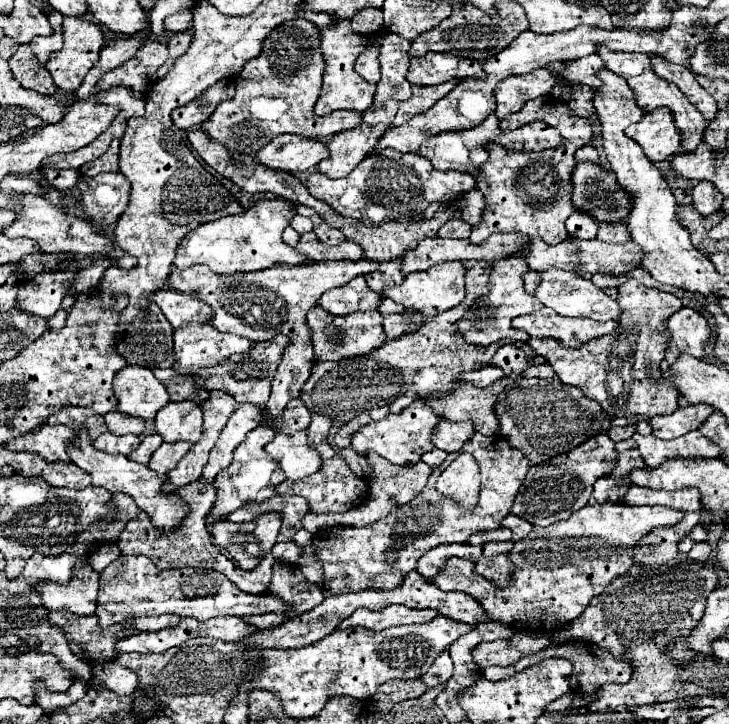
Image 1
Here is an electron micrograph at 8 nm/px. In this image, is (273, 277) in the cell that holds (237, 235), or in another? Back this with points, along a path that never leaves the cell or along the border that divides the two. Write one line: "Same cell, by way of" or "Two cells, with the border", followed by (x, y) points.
Two cells, with the border (192, 266), (208, 266), (216, 274), (235, 274), (244, 273), (245, 271), (265, 270), (281, 263), (296, 265), (309, 261)

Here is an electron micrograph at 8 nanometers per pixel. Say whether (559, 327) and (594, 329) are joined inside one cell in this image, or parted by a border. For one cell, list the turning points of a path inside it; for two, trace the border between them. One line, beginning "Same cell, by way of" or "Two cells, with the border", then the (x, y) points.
Same cell, by way of (576, 326)

